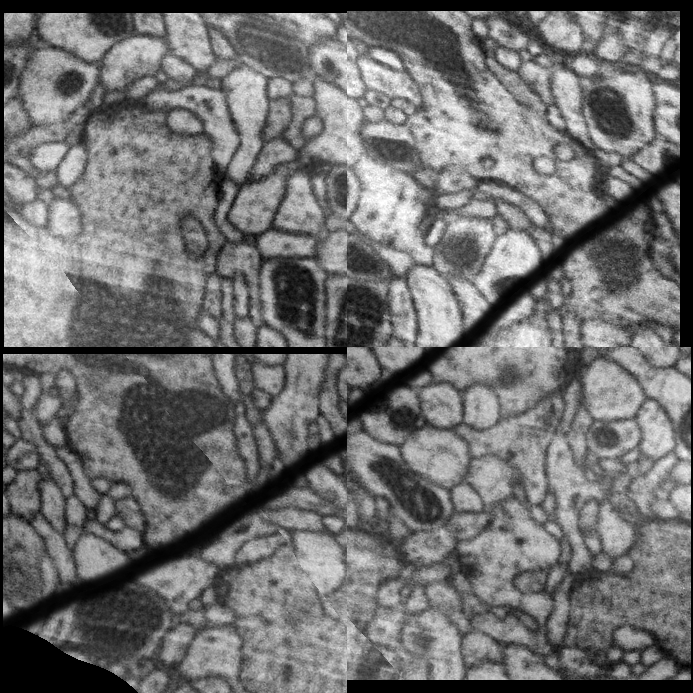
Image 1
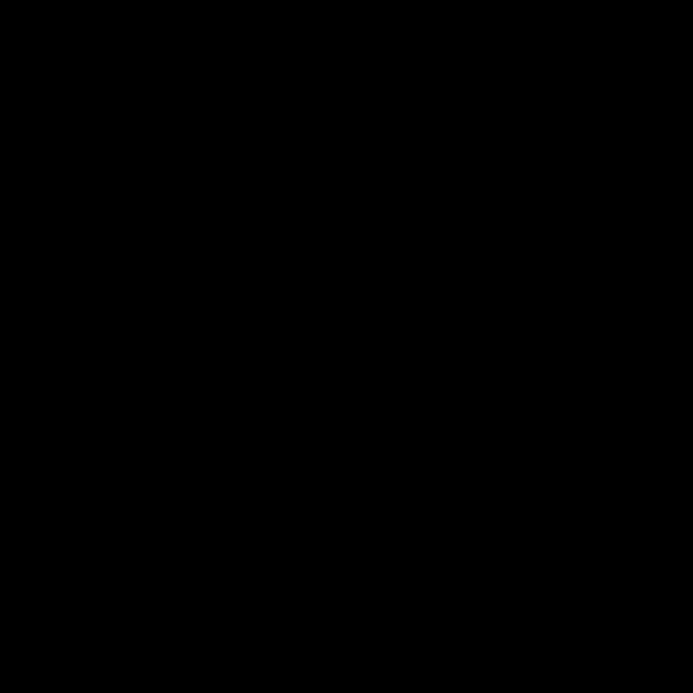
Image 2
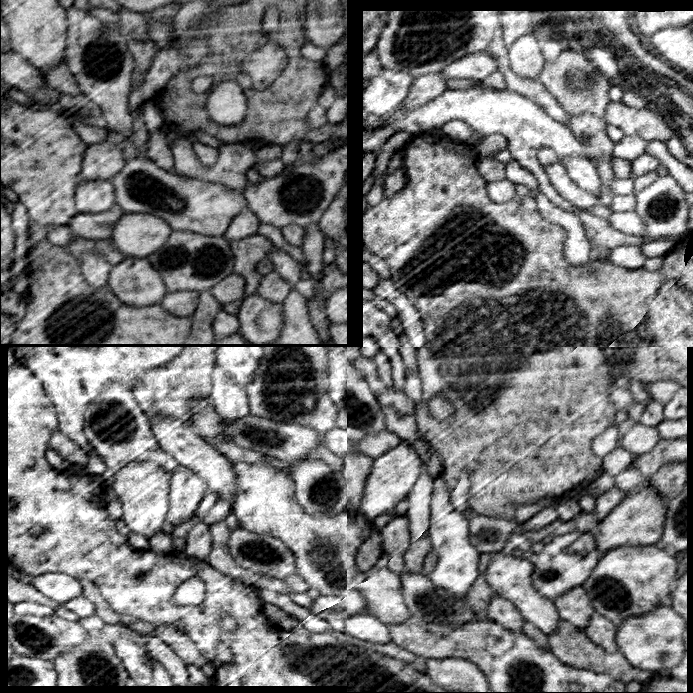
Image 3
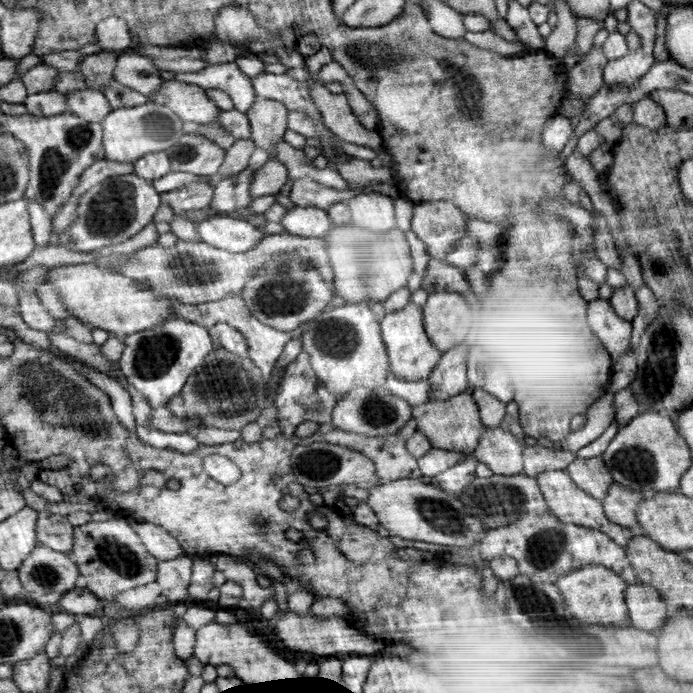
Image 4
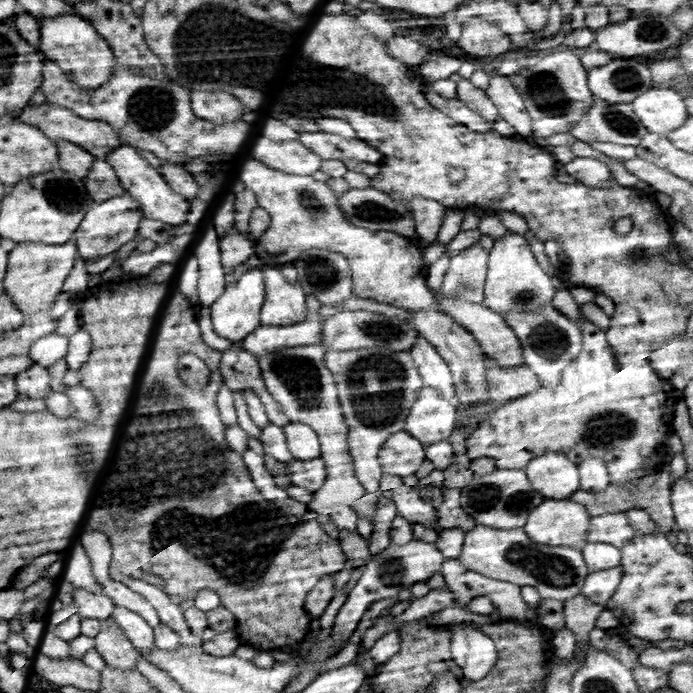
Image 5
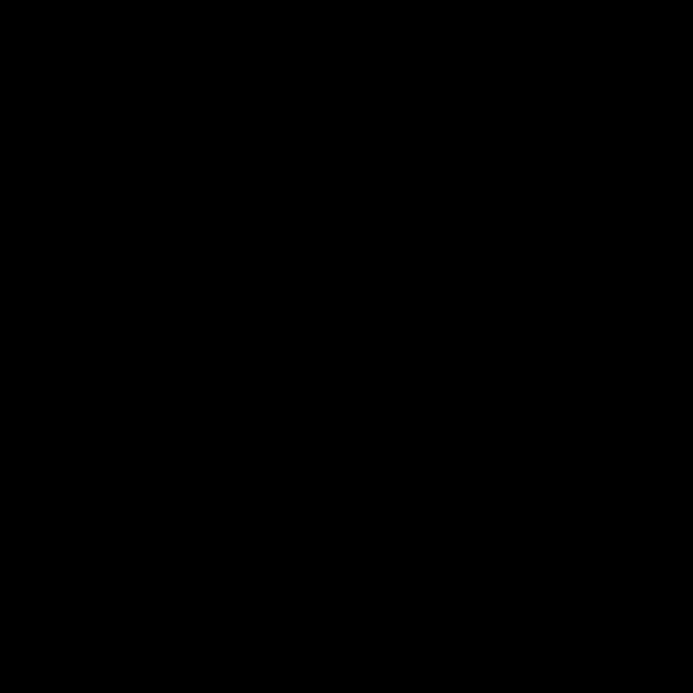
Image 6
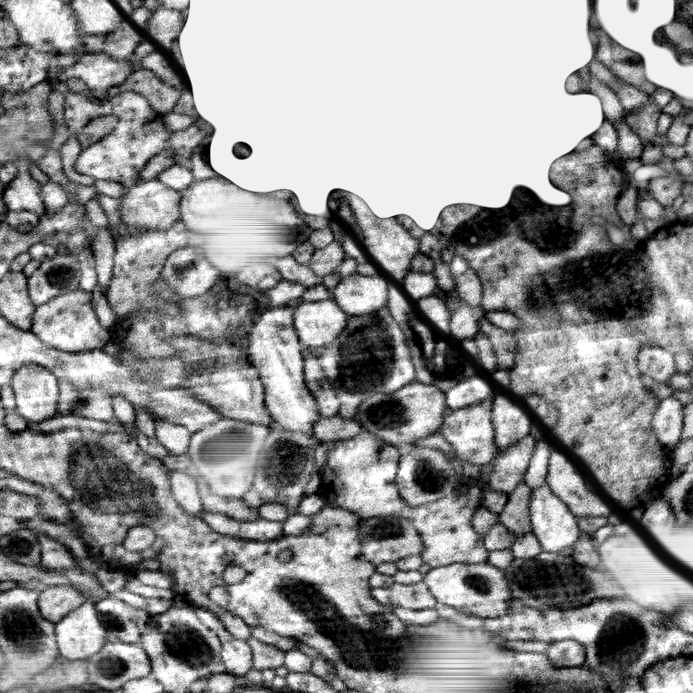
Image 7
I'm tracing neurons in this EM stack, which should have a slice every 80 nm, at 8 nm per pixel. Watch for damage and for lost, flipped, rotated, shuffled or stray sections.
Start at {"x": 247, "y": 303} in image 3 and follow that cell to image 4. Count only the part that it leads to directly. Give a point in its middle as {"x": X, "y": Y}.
{"x": 309, "y": 222}

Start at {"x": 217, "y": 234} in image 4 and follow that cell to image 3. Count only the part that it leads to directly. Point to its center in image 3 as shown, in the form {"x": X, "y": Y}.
{"x": 240, "y": 352}

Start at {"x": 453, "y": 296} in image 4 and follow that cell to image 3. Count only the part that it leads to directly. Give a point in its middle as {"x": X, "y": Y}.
{"x": 396, "y": 473}

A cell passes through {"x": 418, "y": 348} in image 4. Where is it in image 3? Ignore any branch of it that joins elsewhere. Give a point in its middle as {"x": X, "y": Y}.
{"x": 348, "y": 474}

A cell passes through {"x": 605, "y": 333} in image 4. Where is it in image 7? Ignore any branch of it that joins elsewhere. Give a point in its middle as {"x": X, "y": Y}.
{"x": 667, "y": 421}

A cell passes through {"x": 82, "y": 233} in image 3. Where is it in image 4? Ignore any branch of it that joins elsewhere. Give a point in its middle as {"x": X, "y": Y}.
{"x": 60, "y": 148}

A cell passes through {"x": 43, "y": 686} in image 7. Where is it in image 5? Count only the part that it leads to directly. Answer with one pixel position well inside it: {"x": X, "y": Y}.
{"x": 669, "y": 73}

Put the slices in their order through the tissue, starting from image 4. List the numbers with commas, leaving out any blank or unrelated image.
4, 7, 1, 5, 3

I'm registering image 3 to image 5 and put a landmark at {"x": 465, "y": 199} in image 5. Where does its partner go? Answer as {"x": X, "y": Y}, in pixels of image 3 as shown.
{"x": 183, "y": 566}

